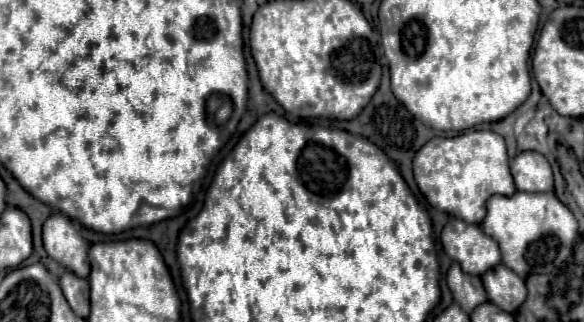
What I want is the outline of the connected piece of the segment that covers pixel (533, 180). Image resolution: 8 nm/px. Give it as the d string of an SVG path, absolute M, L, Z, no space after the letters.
M538 151L518 153L510 163L510 171L516 189L526 189L528 193L544 193L554 189L550 163Z

